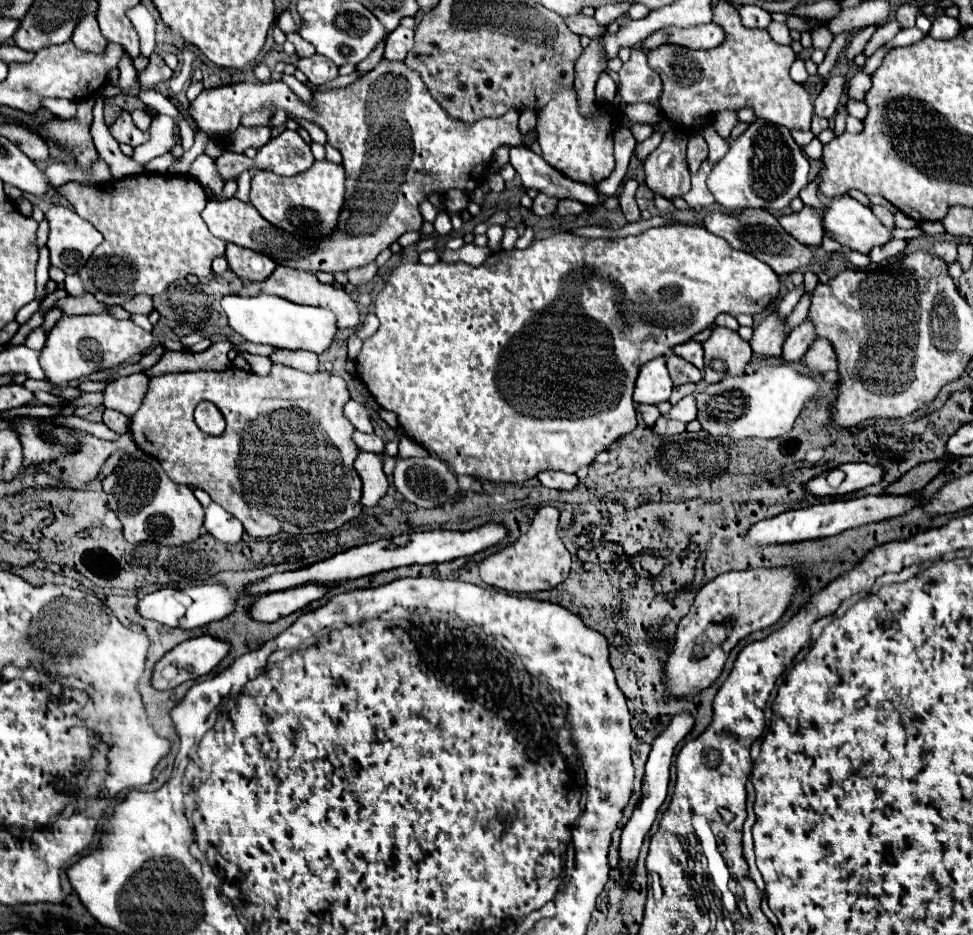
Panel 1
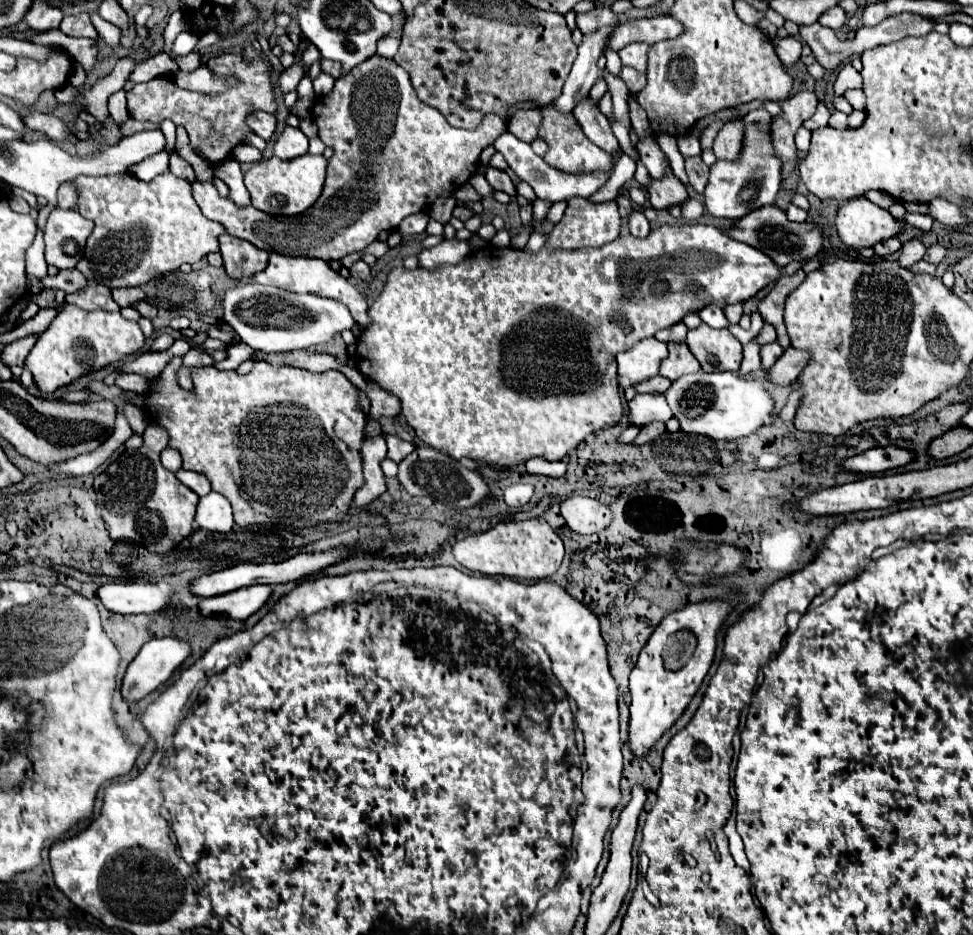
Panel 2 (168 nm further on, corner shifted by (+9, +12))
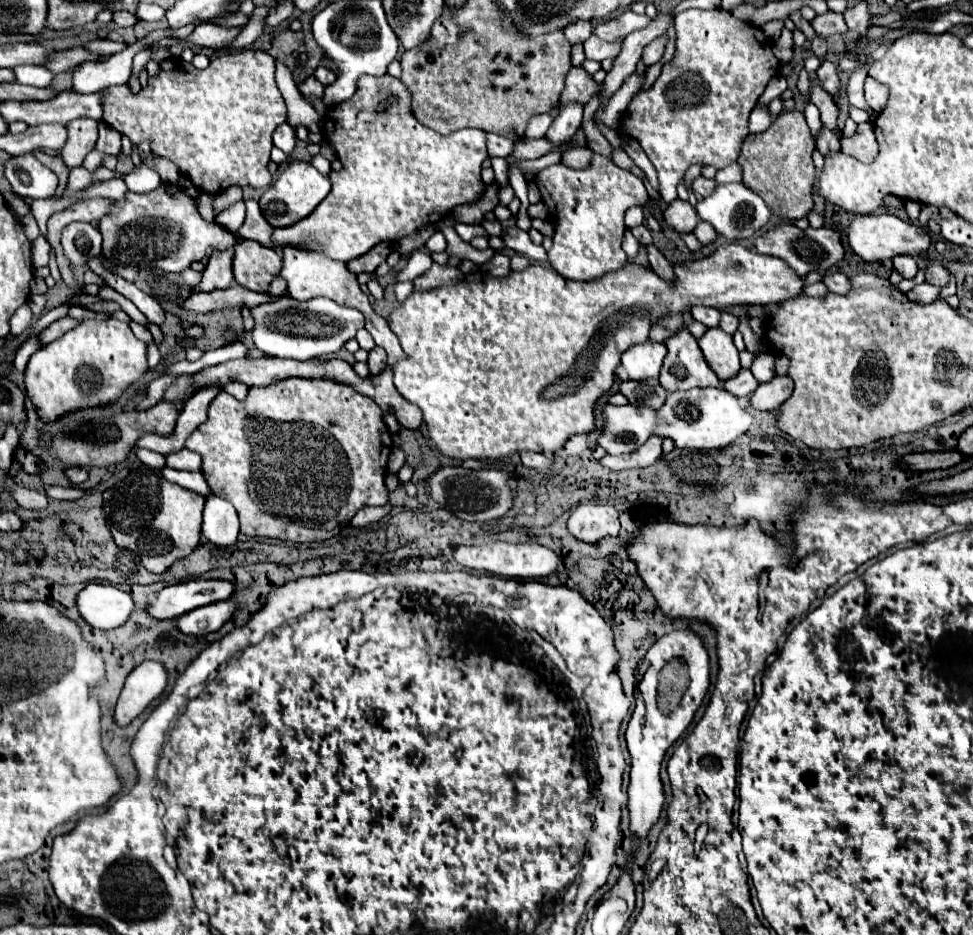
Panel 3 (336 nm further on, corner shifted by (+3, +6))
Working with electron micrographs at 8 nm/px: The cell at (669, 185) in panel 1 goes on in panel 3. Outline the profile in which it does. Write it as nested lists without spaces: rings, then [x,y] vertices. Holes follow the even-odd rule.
[[[673,200],[671,204],[667,204],[667,208],[663,210],[663,218],[665,222],[677,230],[677,232],[693,232],[693,228],[699,222],[699,216],[695,214],[695,208],[687,202],[687,200]]]

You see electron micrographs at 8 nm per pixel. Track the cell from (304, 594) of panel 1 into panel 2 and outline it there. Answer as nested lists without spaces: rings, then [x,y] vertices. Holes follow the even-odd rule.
[[[247,586],[229,594],[203,598],[199,602],[199,612],[201,616],[227,616],[233,620],[245,620],[267,602],[269,594],[269,586]]]

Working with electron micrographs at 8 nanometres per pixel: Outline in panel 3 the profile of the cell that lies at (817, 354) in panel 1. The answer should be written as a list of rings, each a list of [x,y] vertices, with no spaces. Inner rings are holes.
[[[773,376],[769,382],[759,384],[751,402],[759,410],[775,410],[791,396],[791,390],[793,382],[789,376]]]

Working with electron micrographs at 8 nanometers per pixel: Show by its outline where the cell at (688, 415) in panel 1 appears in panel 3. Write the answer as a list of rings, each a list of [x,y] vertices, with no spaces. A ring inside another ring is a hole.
[[[605,406],[605,426],[599,436],[599,446],[607,450],[607,454],[625,454],[633,452],[637,446],[645,444],[649,436],[655,434],[655,426],[659,426],[657,410],[649,406]]]

